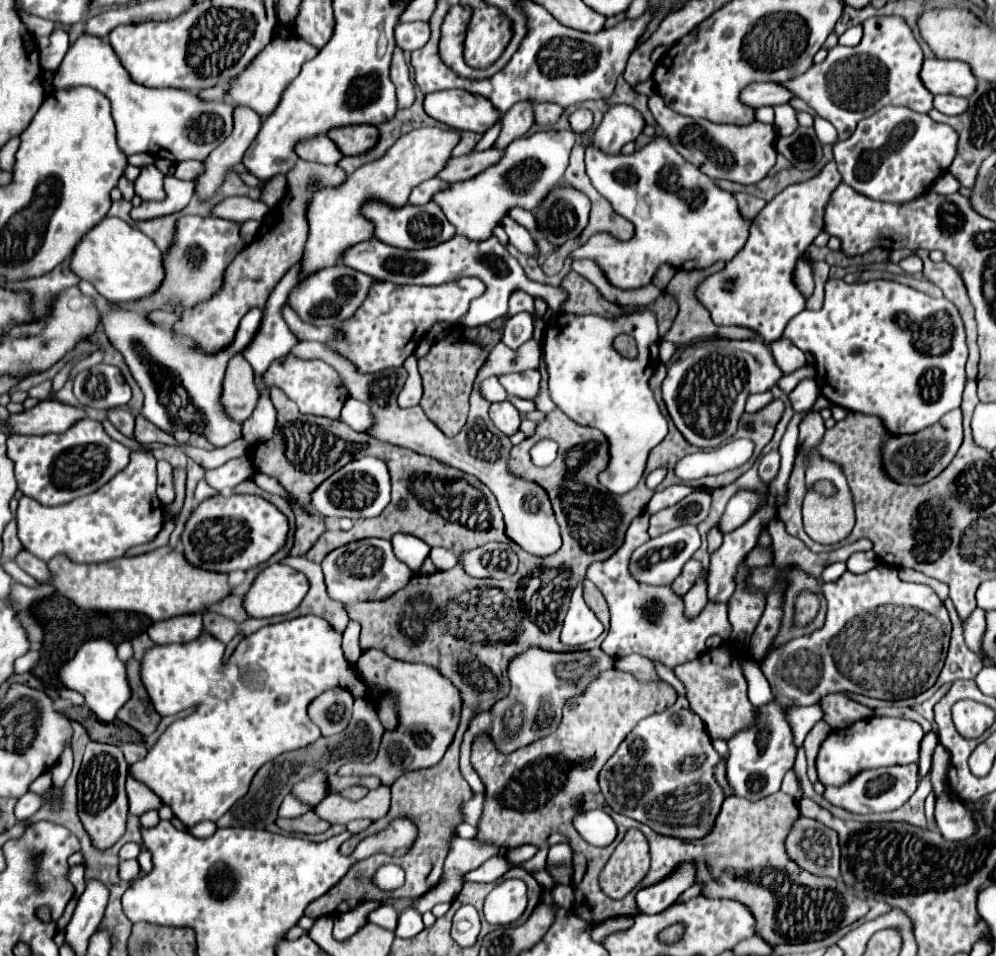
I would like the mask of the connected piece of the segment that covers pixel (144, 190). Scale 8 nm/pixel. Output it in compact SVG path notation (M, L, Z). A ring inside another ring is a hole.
M155 165L141 167L139 177L133 181L135 193L147 201L147 199L163 199L163 173Z

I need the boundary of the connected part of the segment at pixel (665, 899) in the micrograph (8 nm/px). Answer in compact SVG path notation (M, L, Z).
M683 863L677 867L673 875L637 891L637 907L645 913L659 913L665 911L685 889L695 883L695 863Z

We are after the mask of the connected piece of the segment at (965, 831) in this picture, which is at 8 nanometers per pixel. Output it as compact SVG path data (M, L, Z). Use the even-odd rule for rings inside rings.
M949 795L937 797L935 801L935 823L943 837L949 841L967 839L977 831L973 813L965 809L959 799L951 799Z

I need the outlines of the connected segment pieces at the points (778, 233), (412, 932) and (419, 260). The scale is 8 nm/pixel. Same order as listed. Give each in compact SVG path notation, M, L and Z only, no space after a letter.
M829 161L815 177L789 185L775 195L753 219L747 243L725 267L699 283L695 297L709 309L717 325L741 325L757 331L767 343L783 335L785 325L805 309L805 297L793 281L793 269L805 249L823 231L825 207L841 183L835 161Z
M407 907L403 913L399 913L399 925L395 929L395 937L411 939L423 931L421 913L415 907Z
M455 235L453 239L441 245L419 249L419 251L397 249L397 247L379 243L377 239L371 239L371 241L357 243L355 247L349 247L347 253L343 253L341 263L371 275L377 281L391 281L399 285L443 285L461 277L481 279L485 283L485 293L474 299L467 313L457 321L459 325L465 325L465 327L479 327L505 315L511 291L527 291L533 297L543 297L547 305L553 307L553 311L559 311L561 301L565 301L567 297L567 293L563 293L561 287L551 287L551 285L543 285L527 279L519 261L509 255L509 251L499 243L497 237L489 237L485 241L473 241L473 239L463 239L461 235Z

